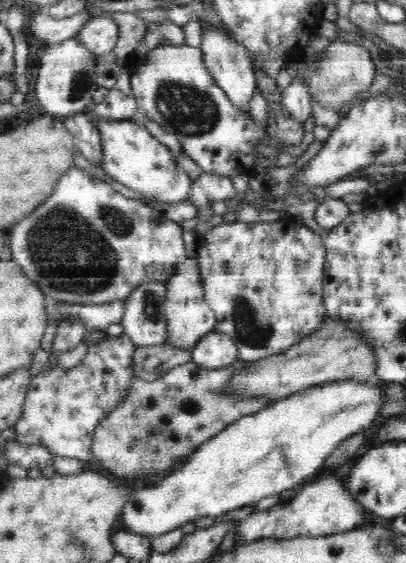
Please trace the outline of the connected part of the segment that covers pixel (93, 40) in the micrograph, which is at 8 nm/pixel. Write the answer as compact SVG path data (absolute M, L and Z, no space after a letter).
M112 16L92 18L76 33L76 38L97 57L112 51L118 37L118 22Z

